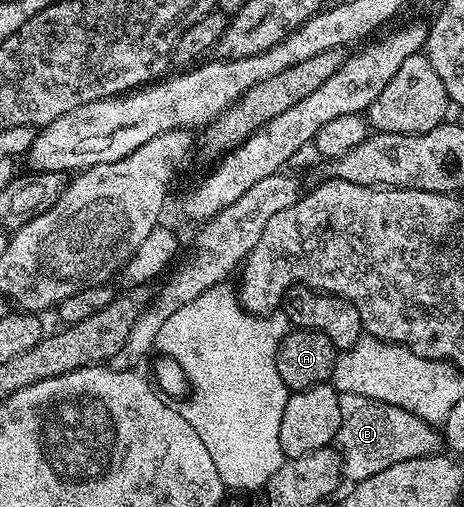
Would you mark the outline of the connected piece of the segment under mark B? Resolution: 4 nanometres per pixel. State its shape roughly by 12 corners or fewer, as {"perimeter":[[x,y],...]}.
{"perimeter":[[339,394],[336,447],[352,483],[440,455],[444,435],[393,404]]}

